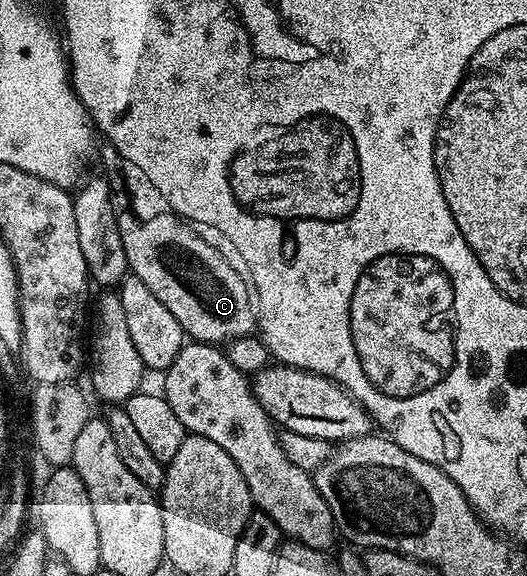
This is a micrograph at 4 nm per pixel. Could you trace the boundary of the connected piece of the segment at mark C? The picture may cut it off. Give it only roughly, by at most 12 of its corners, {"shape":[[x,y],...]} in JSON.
{"shape":[[112,187],[130,275],[192,341],[256,331],[244,273],[170,210]]}

